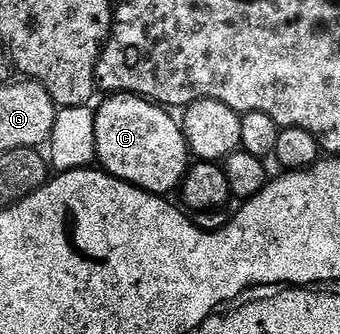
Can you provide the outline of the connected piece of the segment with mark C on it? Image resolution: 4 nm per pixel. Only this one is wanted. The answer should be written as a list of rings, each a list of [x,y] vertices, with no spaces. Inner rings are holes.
[[[113,93],[100,108],[95,111],[94,140],[96,141],[96,157],[99,169],[109,174],[111,178],[117,178],[120,182],[126,182],[143,190],[145,194],[168,196],[184,181],[185,174],[190,169],[190,155],[188,145],[184,139],[184,132],[179,121],[171,118],[165,107],[157,106],[149,102],[147,98],[137,98],[135,94]]]

